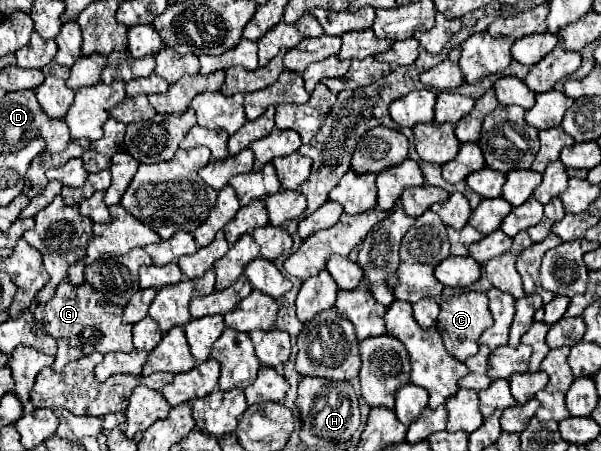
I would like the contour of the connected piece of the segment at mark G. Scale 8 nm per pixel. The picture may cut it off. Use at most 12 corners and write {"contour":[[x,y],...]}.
{"contour":[[86,280],[34,310],[84,354],[132,352],[132,326]]}

